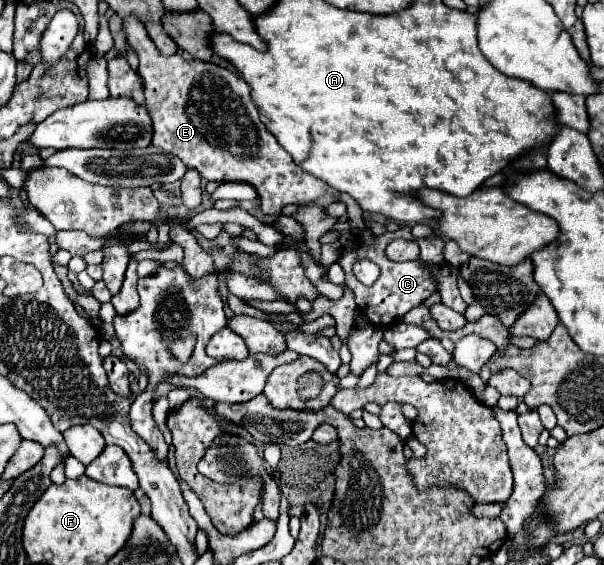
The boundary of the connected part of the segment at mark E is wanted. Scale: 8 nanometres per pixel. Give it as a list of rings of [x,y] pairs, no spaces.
[[[126,18],[124,30],[128,36],[128,44],[140,58],[138,74],[144,82],[146,108],[150,110],[150,118],[154,124],[154,146],[178,156],[186,166],[198,170],[204,180],[252,184],[262,200],[264,214],[278,214],[286,204],[310,204],[326,194],[328,184],[298,168],[290,154],[278,144],[274,134],[270,134],[260,122],[256,104],[250,98],[250,86],[242,80],[242,76],[212,62],[202,62],[196,58],[184,60],[180,54],[162,56],[154,42],[148,38],[142,22],[138,22],[136,18]]]

